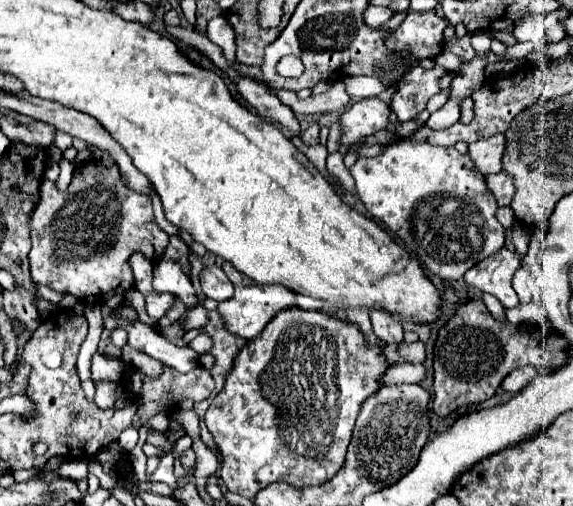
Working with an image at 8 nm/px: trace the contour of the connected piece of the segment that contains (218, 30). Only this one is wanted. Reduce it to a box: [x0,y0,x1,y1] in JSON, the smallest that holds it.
[207,16,237,80]

